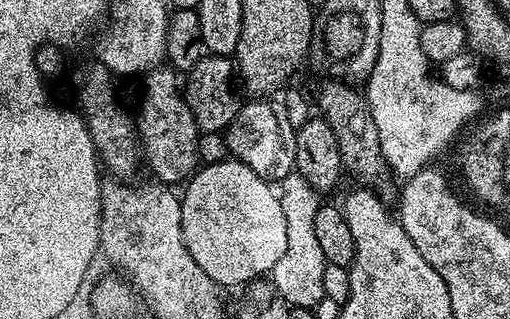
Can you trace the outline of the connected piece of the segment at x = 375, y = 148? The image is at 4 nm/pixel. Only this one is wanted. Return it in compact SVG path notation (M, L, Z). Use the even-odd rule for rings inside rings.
M326 79L323 82L317 94L320 108L318 111L327 119L334 132L344 169L363 180L379 179L387 172L387 165L381 152L377 124L374 123L366 95L362 91L357 92L350 87L350 83L340 79Z

